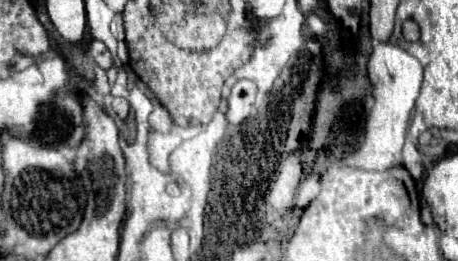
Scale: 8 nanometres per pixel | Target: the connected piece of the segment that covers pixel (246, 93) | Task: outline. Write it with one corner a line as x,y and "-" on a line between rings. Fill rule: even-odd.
239,80
231,88
231,94
227,98
229,108
225,114
229,124
241,124
251,116
255,106
255,94
257,94
257,86
251,80

